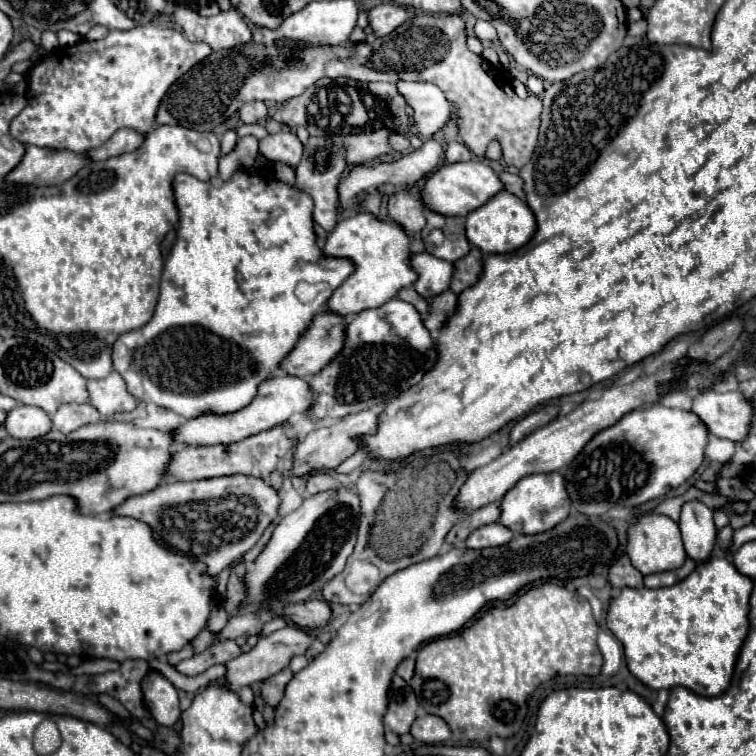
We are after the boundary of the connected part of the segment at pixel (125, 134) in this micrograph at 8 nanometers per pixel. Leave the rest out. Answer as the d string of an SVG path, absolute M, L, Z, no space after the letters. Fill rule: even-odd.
M119 129L109 141L105 141L99 149L91 149L87 151L87 155L93 159L93 161L105 161L109 157L115 157L115 155L123 155L123 153L129 153L129 151L135 151L141 147L141 141L143 141L143 133L137 133L133 129Z

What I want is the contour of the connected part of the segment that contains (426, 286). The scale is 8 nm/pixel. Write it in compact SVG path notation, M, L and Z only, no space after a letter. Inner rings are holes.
M417 253L411 257L411 265L419 275L413 287L421 297L431 299L449 289L449 281L453 277L453 263L437 259L431 253Z

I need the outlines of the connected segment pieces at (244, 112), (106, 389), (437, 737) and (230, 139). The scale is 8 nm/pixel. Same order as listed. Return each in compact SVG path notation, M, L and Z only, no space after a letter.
M249 101L239 109L239 117L243 123L265 123L267 105L263 101Z
M111 371L103 379L87 381L87 389L91 395L91 405L101 415L113 415L121 411L133 411L137 399L125 389L125 381L117 371Z
M423 715L423 717L417 717L411 725L411 735L417 739L417 741L423 741L423 743L441 743L441 741L447 741L451 737L451 729L449 725L441 719L441 717L433 717L433 715Z
M227 131L225 135L223 135L223 139L221 139L221 151L223 151L223 155L227 155L227 153L231 153L233 149L235 149L235 145L237 145L237 133L235 131Z

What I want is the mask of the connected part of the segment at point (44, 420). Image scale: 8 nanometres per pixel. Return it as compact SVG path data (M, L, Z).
M17 405L5 419L5 429L15 439L37 439L51 431L51 419L41 407Z

